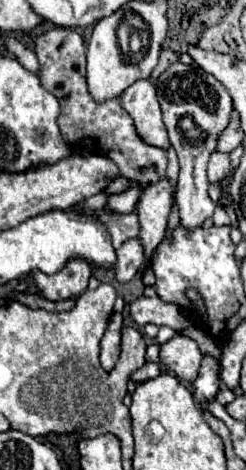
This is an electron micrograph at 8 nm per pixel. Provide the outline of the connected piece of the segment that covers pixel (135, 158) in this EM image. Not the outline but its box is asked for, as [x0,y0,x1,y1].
[34,28,166,186]

